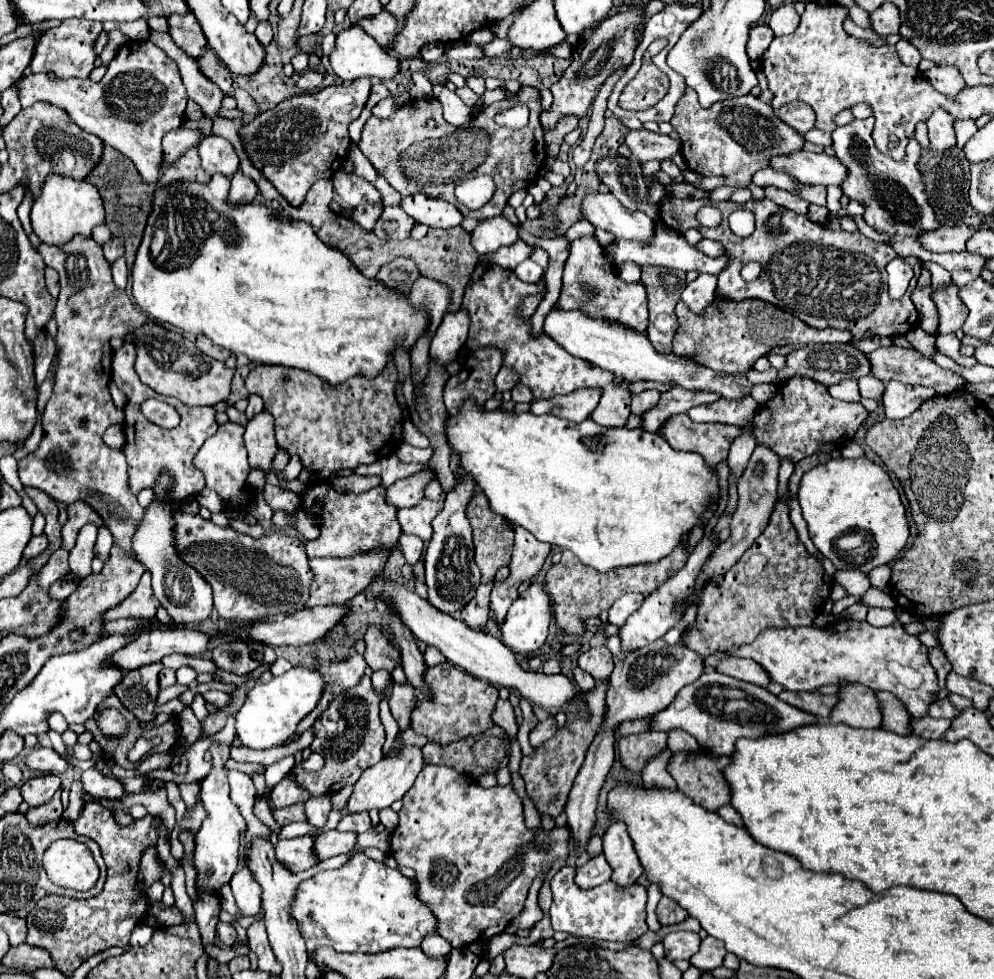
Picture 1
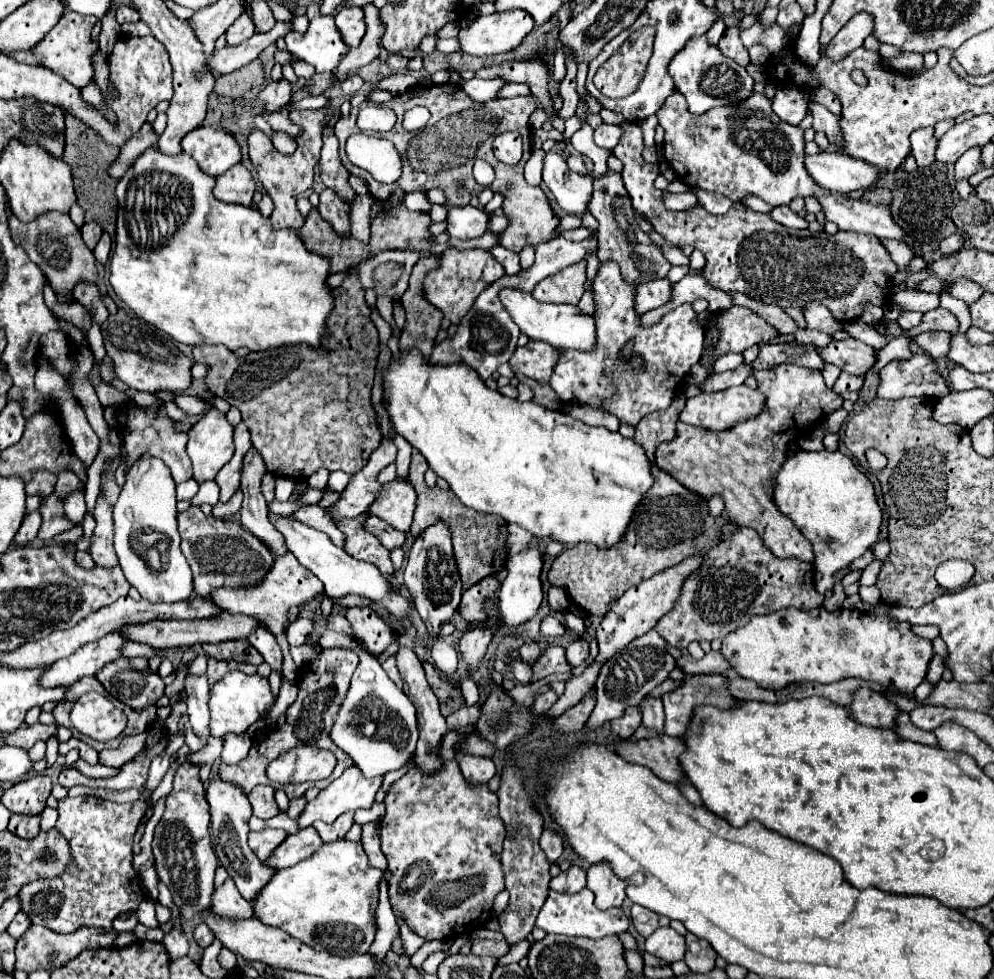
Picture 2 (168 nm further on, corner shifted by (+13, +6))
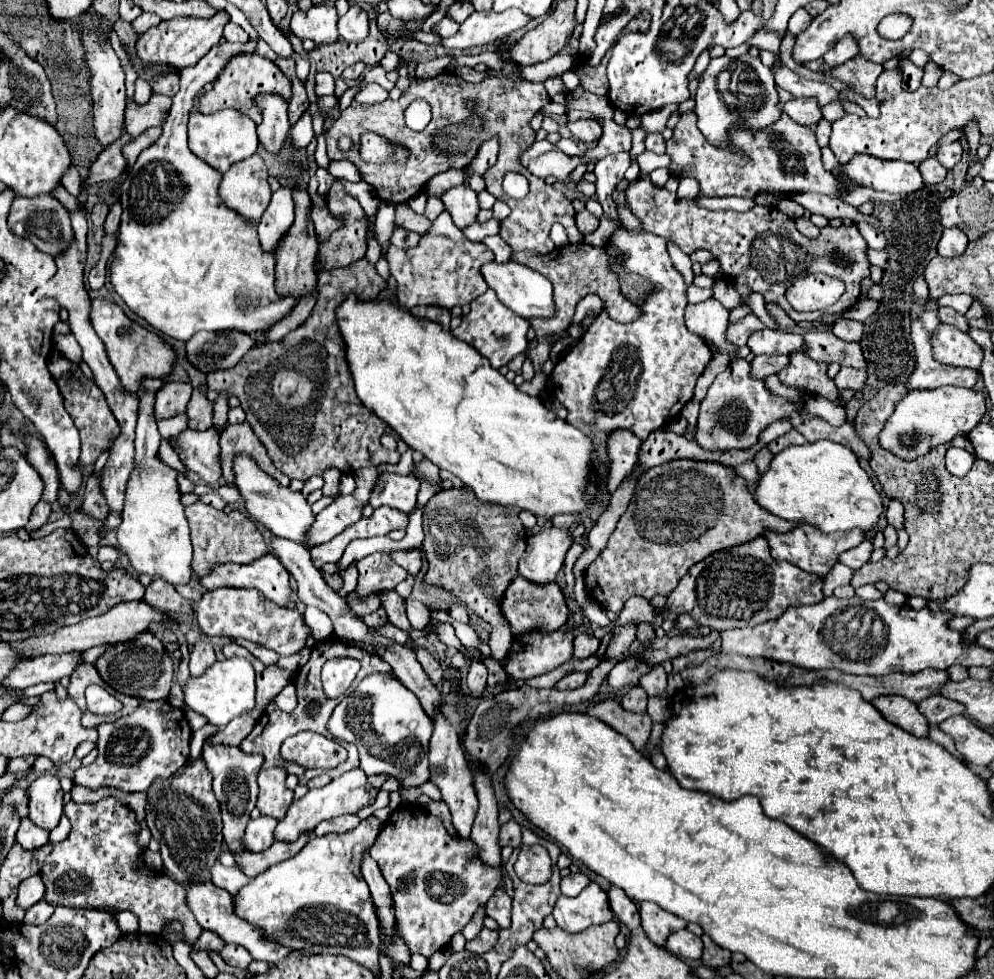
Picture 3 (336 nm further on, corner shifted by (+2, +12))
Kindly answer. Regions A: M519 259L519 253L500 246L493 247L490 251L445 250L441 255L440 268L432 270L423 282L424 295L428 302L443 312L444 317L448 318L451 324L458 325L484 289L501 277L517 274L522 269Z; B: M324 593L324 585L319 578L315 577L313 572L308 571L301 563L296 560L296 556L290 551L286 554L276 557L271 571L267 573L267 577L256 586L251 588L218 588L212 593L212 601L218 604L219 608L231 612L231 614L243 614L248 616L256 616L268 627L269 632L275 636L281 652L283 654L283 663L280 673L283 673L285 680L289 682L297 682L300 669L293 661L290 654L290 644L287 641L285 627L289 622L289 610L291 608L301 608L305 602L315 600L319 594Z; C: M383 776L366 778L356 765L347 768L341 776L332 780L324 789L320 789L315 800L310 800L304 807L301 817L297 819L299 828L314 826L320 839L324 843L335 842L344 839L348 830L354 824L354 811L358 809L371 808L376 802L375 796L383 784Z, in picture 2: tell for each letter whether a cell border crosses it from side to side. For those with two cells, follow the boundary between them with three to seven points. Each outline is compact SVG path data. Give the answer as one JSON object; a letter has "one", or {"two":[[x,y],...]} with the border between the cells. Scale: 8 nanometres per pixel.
{"A":{"two":[[490,251],[490,254],[506,274]]},"B":"one","C":{"two":[[353,811],[347,810],[341,813],[330,823],[316,820],[311,824]]}}

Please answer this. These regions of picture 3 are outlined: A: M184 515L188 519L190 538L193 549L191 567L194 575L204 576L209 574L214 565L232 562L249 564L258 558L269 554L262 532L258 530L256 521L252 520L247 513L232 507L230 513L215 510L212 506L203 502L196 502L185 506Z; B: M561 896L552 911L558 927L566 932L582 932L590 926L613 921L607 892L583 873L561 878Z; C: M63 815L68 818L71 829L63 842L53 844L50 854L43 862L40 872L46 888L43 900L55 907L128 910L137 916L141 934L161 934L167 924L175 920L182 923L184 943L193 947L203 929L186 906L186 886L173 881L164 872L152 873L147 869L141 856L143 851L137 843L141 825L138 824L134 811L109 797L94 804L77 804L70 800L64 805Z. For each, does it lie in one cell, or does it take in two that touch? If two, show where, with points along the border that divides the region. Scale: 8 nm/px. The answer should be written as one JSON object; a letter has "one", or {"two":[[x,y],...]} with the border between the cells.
{"A":"one","B":{"two":[[591,881],[575,896],[561,895]]},"C":"one"}

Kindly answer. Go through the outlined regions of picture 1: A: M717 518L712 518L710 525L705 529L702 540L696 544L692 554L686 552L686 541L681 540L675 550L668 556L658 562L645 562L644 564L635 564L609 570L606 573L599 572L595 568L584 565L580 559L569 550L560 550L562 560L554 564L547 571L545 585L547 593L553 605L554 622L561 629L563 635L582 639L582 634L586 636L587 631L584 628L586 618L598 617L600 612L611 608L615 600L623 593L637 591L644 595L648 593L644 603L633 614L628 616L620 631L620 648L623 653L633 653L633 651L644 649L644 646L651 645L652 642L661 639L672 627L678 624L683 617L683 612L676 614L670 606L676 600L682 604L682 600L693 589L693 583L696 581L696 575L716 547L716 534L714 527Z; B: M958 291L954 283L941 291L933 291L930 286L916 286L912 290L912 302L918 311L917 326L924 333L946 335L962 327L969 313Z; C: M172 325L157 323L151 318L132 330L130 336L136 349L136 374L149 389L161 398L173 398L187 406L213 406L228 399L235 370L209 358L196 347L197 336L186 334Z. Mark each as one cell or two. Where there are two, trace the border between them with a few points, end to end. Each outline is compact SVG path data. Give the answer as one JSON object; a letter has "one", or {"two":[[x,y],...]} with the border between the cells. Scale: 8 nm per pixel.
{"A":{"two":[[689,555],[683,566],[648,594]]},"B":{"two":[[933,291],[931,298],[937,309],[937,334]]},"C":"one"}

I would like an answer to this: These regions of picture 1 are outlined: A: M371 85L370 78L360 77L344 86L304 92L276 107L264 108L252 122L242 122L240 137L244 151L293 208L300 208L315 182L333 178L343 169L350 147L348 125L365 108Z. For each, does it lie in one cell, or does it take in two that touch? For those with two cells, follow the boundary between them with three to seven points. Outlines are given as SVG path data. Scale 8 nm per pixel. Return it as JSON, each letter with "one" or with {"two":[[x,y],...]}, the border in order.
{"A":"one"}

